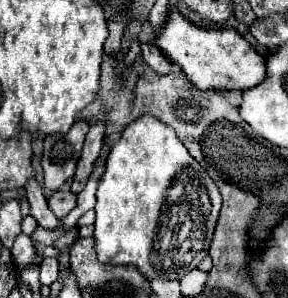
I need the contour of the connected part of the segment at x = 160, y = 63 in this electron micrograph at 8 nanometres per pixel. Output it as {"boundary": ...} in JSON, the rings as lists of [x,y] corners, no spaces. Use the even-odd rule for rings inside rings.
{"boundary":[[[153,46],[151,52],[143,52],[143,60],[145,60],[155,72],[159,72],[159,74],[169,74],[169,60],[167,60],[167,56],[165,56],[157,46]]]}

